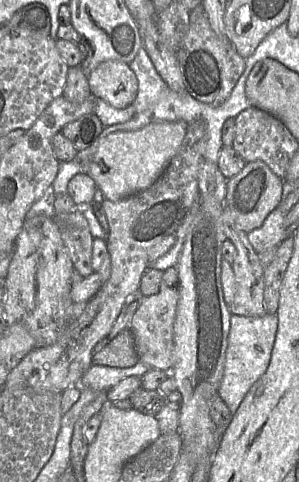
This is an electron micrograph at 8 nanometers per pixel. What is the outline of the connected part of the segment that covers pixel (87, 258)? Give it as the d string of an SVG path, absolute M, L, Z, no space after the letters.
M81 208L53 217L73 264L83 277L94 272L92 268L93 236Z

